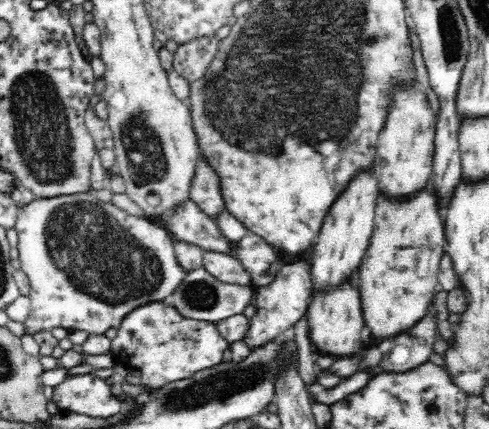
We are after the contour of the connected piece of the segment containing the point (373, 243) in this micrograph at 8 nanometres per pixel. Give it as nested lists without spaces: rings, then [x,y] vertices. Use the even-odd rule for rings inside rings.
[[[431,187],[406,202],[389,202],[382,196],[378,198],[374,230],[355,281],[362,305],[362,318],[371,338],[388,340],[408,332],[426,316],[428,306],[433,303],[439,288],[437,275],[440,260],[445,253],[442,248],[445,239],[444,223],[438,214],[436,200]]]

